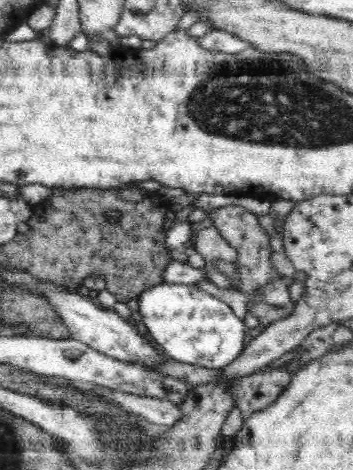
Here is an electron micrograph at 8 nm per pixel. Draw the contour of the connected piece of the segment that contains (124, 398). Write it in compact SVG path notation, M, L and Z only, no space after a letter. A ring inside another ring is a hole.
M62 380L61 384L62 382L67 382L67 384L69 384L69 386L73 386L73 388L81 388L81 390L93 390L93 392L95 392L95 394L99 394L101 398L105 398L105 400L110 400L111 402L117 403L119 406L125 407L127 410L130 410L132 414L138 414L138 417L147 418L149 423L152 425L157 425L157 427L169 427L180 420L180 411L178 410L179 406L177 404L173 404L173 402L171 402L169 399L137 396L103 386L97 387L97 384L95 383Z

